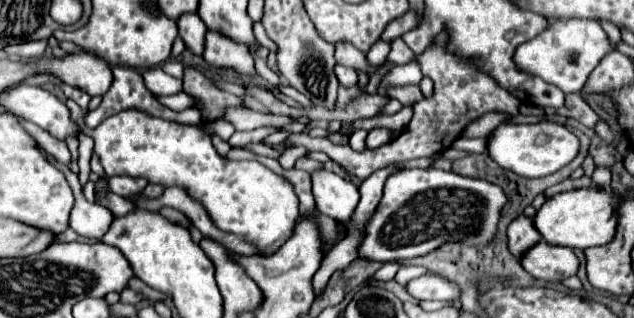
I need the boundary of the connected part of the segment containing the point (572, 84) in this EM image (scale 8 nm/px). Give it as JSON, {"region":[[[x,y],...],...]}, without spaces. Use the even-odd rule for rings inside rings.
{"region":[[[548,18],[548,28],[538,36],[528,40],[516,50],[518,68],[540,76],[544,82],[558,86],[562,92],[580,92],[590,76],[590,72],[598,66],[598,62],[610,52],[610,42],[600,22],[584,20],[584,18]]]}

